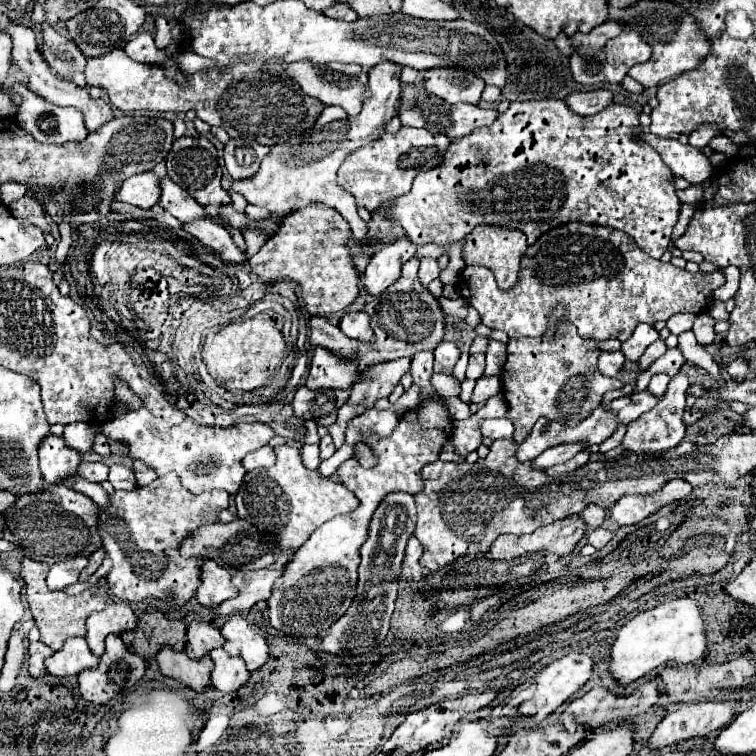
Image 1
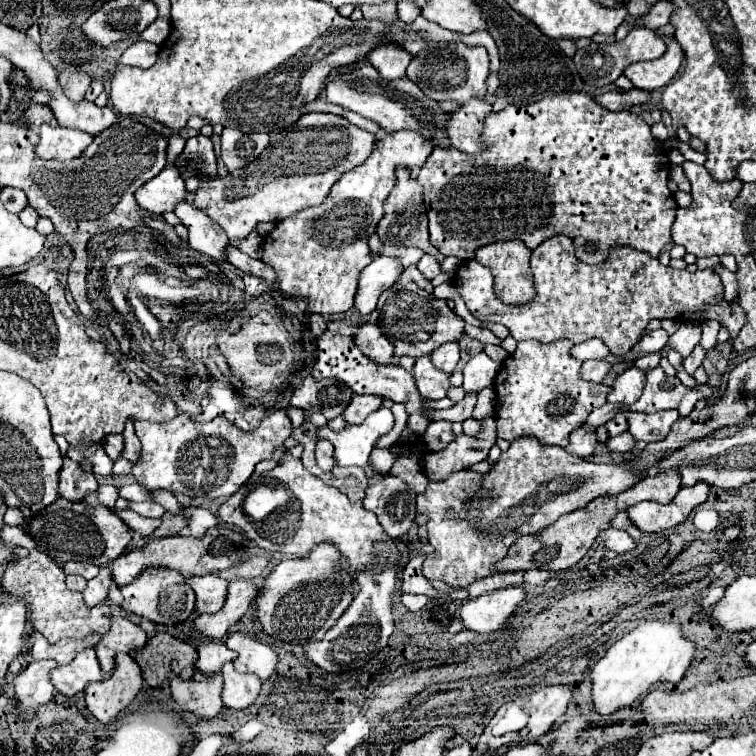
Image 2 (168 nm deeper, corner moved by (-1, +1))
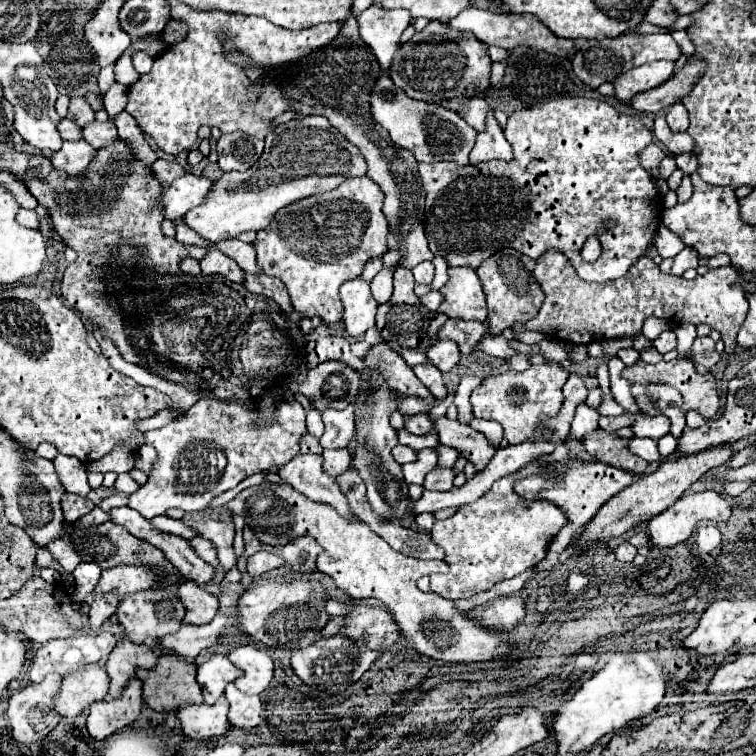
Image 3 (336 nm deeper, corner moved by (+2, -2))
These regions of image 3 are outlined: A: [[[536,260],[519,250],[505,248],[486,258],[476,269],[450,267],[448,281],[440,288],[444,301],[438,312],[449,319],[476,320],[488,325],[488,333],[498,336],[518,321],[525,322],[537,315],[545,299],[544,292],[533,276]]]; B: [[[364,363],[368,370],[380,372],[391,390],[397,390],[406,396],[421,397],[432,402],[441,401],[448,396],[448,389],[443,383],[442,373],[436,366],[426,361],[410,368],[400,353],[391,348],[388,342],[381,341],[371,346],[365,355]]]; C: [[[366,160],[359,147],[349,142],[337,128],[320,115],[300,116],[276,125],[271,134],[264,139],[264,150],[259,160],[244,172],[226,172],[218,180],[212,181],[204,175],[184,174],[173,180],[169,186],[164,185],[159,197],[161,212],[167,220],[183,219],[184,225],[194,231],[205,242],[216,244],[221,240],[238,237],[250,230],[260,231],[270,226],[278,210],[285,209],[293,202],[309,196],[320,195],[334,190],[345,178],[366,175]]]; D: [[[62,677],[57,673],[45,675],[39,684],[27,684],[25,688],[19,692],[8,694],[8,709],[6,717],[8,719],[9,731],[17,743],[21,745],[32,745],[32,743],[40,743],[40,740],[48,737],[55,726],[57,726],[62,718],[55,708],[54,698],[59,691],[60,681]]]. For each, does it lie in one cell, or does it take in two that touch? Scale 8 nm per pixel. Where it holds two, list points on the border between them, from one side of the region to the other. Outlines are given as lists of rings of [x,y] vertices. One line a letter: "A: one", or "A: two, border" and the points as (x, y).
A: two, border (476, 269), (475, 273), (480, 279), (485, 296), (487, 323)
B: two, border (412, 368), (412, 372), (430, 393), (434, 401)
C: two, border (213, 181), (203, 200), (181, 218)
D: one

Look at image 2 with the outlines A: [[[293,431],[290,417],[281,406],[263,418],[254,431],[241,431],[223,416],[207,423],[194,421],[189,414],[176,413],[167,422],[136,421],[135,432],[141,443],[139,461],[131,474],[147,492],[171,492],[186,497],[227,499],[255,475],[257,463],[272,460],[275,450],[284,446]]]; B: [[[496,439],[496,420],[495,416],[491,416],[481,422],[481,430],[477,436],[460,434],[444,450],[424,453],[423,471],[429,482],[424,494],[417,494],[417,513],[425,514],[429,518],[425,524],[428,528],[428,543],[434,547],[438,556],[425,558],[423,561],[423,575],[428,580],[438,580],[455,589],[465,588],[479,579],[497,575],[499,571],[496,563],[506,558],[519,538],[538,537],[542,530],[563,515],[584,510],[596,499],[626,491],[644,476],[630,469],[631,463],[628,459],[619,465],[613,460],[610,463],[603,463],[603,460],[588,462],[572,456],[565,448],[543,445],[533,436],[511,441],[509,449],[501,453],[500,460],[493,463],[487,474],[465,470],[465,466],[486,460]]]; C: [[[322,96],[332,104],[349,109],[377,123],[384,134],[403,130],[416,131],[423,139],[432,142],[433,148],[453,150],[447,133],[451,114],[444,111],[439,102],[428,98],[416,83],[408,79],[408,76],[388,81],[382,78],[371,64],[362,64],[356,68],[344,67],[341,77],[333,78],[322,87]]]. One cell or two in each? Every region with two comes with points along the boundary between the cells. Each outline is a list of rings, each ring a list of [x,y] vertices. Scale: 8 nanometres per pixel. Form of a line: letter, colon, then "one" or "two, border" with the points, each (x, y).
A: one
B: two, border (464, 469), (452, 472), (444, 479), (429, 481)
C: one

